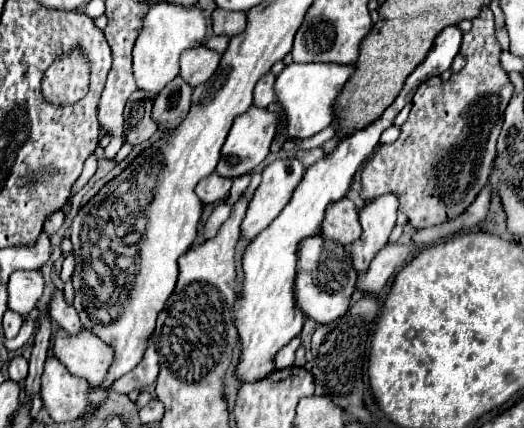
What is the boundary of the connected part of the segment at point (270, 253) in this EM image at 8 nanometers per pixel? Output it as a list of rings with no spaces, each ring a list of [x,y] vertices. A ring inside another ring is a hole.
[[[457,25],[445,27],[437,35],[425,61],[407,77],[399,97],[383,111],[383,115],[379,119],[375,119],[373,123],[369,123],[365,129],[359,129],[359,131],[351,133],[349,137],[341,139],[339,145],[329,155],[325,155],[321,161],[313,163],[307,169],[299,187],[295,189],[291,201],[285,205],[285,209],[247,247],[247,251],[243,255],[243,271],[245,271],[243,293],[241,293],[239,301],[235,303],[235,323],[239,329],[239,337],[241,337],[241,363],[237,365],[237,375],[241,381],[259,381],[259,379],[267,377],[273,371],[271,361],[275,359],[275,353],[301,333],[305,315],[299,309],[299,305],[295,305],[295,273],[297,273],[297,261],[299,261],[297,259],[299,243],[311,235],[321,233],[325,209],[331,203],[347,197],[355,173],[365,165],[365,161],[373,153],[375,145],[379,143],[381,133],[385,129],[389,129],[393,125],[397,113],[405,105],[411,103],[411,97],[415,95],[415,91],[421,83],[425,83],[429,77],[441,75],[443,71],[447,71],[451,67],[455,55],[459,53],[461,39],[463,39],[463,33]]]

